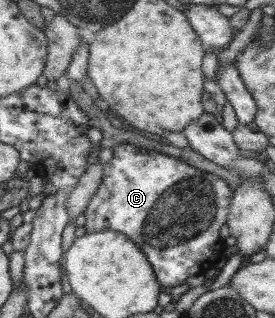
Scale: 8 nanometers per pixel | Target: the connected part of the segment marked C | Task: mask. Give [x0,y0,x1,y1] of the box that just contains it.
[84,143,234,286]

